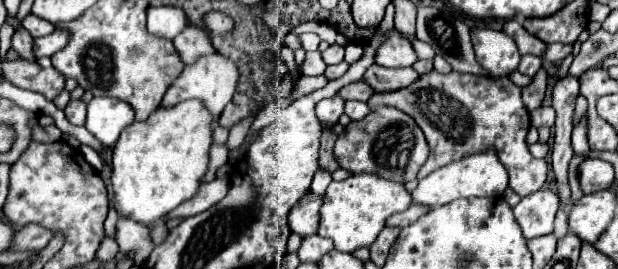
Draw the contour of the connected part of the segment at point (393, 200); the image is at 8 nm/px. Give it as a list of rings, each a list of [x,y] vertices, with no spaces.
[[[352,174],[342,182],[330,182],[324,204],[320,208],[320,230],[318,236],[330,238],[334,248],[340,252],[354,252],[368,248],[386,226],[388,216],[404,212],[412,204],[412,198],[404,184],[390,182],[376,174]]]

